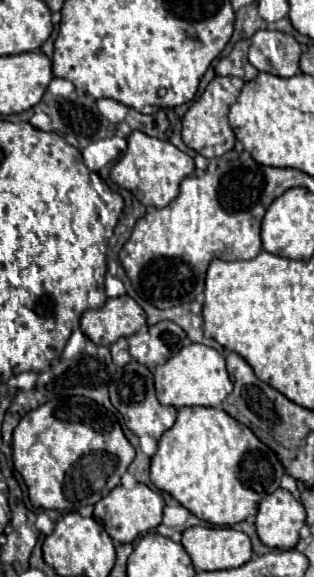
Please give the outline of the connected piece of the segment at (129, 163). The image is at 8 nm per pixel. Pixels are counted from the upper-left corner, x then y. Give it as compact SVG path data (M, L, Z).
M133 132L127 138L127 150L117 160L117 164L111 170L111 180L119 186L129 190L143 206L155 206L163 208L169 202L173 202L179 194L179 184L183 178L191 176L195 170L195 162L191 156L181 152L169 142L151 138L143 132Z

